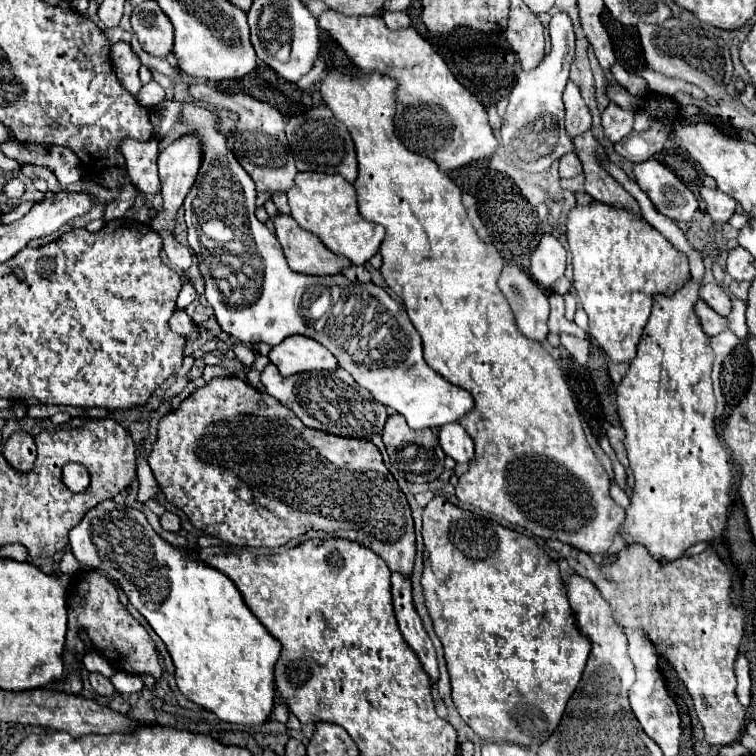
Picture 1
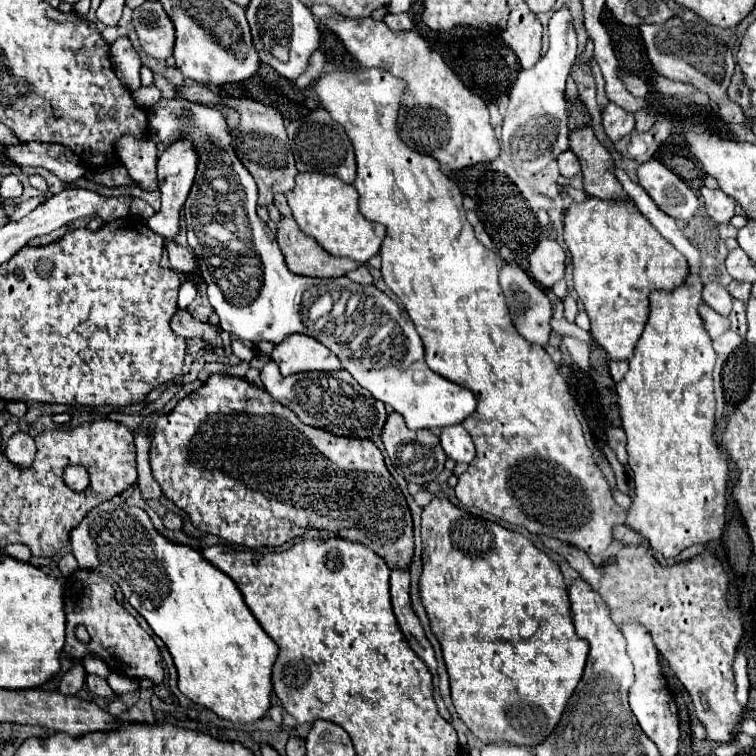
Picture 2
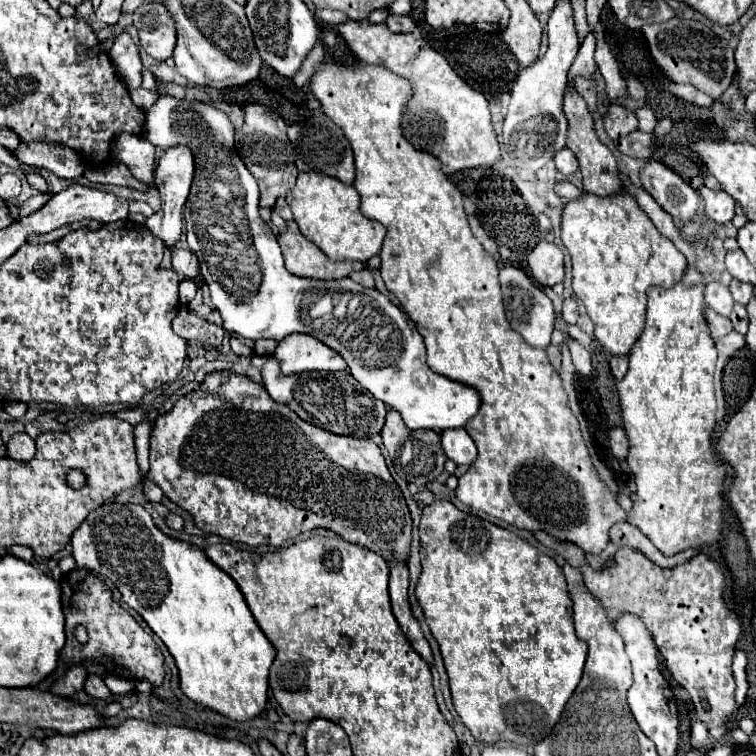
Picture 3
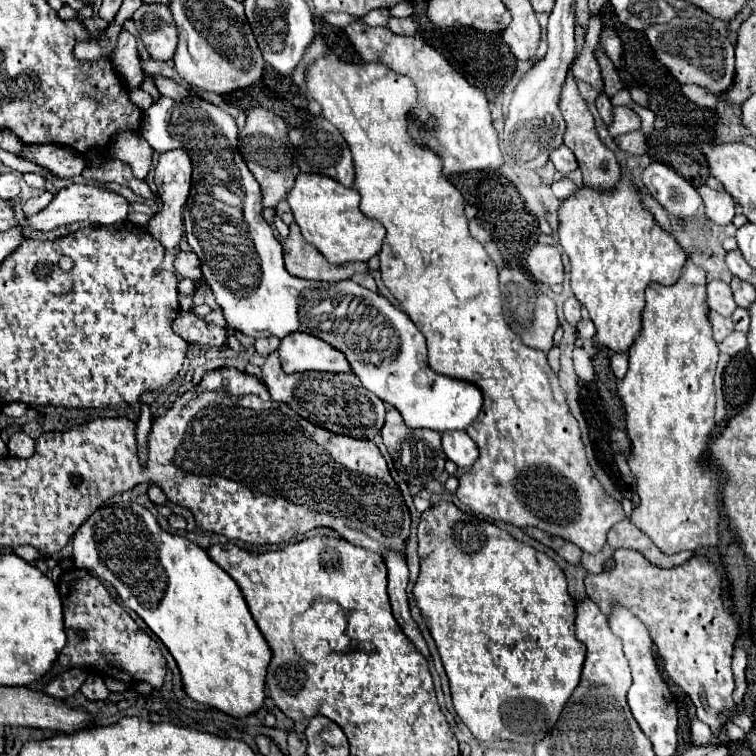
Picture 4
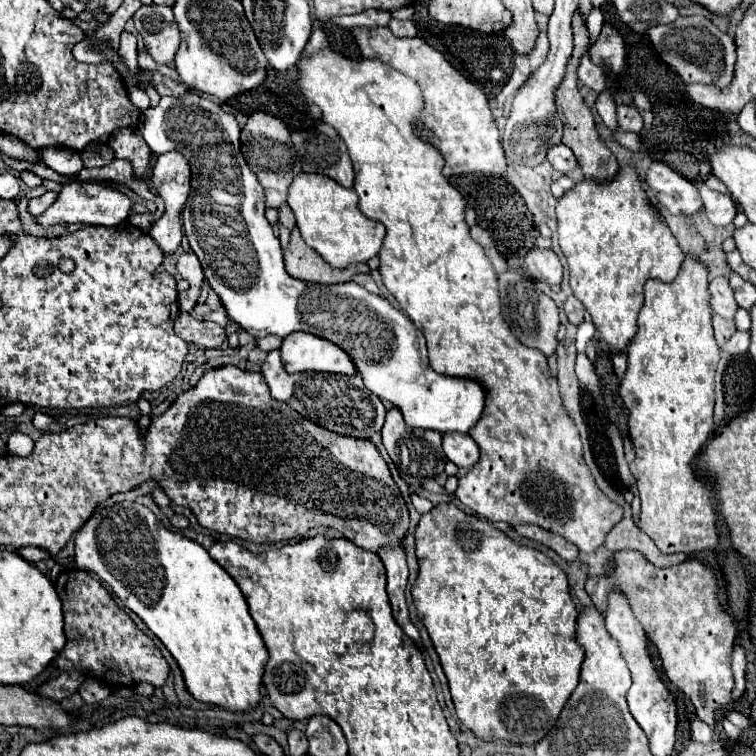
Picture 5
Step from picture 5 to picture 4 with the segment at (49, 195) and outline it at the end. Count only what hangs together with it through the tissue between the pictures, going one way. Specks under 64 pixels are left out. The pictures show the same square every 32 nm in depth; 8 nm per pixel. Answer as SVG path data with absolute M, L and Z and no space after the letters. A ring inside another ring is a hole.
M42 192L40 196L34 196L34 198L26 200L26 204L24 204L24 214L26 214L26 216L32 216L32 214L42 212L42 210L52 202L52 198L54 198L52 192Z

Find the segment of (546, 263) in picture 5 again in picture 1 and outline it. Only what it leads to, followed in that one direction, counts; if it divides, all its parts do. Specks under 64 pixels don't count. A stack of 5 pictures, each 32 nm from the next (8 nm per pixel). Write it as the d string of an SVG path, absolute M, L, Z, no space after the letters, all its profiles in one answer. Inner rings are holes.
M544 234L530 258L530 274L540 286L550 288L558 278L564 276L564 268L566 250L552 234Z

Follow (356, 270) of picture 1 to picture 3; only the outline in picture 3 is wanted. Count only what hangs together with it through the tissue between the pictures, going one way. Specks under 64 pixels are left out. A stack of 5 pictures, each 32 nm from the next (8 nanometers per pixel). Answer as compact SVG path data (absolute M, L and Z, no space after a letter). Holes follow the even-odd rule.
M360 270L360 272L354 272L352 276L350 276L354 282L358 282L358 284L362 284L362 286L366 286L366 288L376 288L374 286L374 278L372 278L372 274L370 274L370 270Z

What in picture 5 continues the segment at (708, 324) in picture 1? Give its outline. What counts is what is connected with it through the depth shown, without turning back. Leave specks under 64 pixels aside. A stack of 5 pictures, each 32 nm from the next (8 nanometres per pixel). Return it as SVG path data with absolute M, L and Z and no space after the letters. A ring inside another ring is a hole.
M714 314L714 316L712 316L712 324L714 324L716 342L718 342L720 346L724 346L724 344L728 342L728 338L730 338L730 336L736 332L734 322L732 322L732 320L726 320L726 318L718 316L718 314Z

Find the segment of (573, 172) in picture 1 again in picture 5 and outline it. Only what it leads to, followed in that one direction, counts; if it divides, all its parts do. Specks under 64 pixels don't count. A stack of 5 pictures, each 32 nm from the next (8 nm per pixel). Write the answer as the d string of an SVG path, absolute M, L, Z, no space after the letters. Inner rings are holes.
M564 144L550 146L550 150L546 154L546 160L552 164L554 170L558 170L562 174L568 174L568 172L572 172L578 166L574 152L568 146L564 146Z

